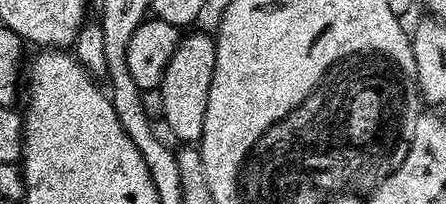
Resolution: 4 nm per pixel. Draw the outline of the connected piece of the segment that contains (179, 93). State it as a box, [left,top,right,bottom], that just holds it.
[158,31,215,142]

